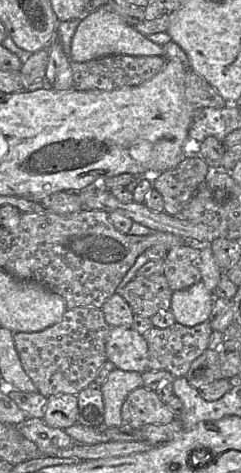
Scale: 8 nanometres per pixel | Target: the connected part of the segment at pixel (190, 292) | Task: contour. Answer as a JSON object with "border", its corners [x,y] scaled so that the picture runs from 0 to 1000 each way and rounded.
{"border":[[[834,592],[772,611],[718,615],[705,658],[734,683],[805,691],[867,677],[884,638],[884,619]]]}

